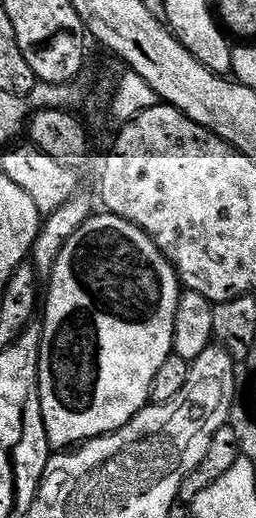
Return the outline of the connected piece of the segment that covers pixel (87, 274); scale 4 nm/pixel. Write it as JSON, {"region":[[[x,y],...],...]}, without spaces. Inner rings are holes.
{"region":[[[95,214],[87,219],[86,224],[79,231],[72,233],[72,237],[64,245],[60,257],[54,262],[54,270],[48,275],[50,291],[48,287],[48,294],[44,299],[46,324],[42,327],[42,348],[39,346],[36,351],[36,370],[44,425],[50,446],[54,449],[77,448],[92,439],[99,439],[101,435],[111,435],[113,431],[121,429],[124,424],[132,422],[138,416],[139,411],[151,402],[150,390],[154,385],[154,378],[160,373],[162,366],[172,358],[174,349],[174,326],[178,317],[178,303],[181,302],[184,294],[178,272],[173,263],[167,259],[166,254],[150,240],[150,234],[147,231],[140,230],[139,227],[118,215],[101,214]]]}

